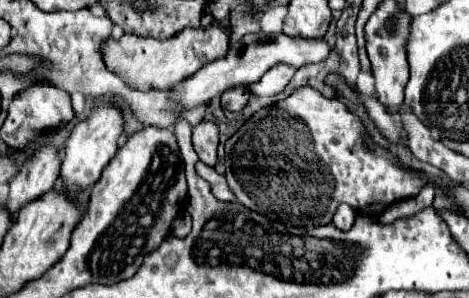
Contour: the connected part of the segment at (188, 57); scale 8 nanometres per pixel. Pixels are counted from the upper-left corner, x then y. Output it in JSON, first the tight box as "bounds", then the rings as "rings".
{"bounds":[101,23,229,91],"rings":[[[213,23],[207,29],[189,29],[175,35],[175,39],[151,39],[151,37],[137,37],[137,35],[123,35],[119,39],[107,37],[101,43],[101,53],[107,69],[115,75],[119,75],[129,87],[137,91],[167,91],[177,87],[191,71],[197,71],[199,67],[223,57],[229,49],[229,29],[221,27],[219,23]]]}

